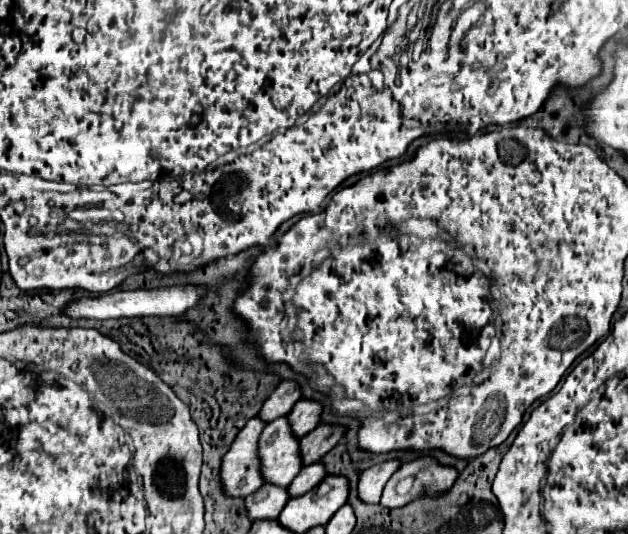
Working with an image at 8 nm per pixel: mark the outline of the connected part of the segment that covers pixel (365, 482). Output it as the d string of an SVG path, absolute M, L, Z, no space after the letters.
M390 459L390 461L378 463L378 465L362 471L360 483L358 483L360 499L364 499L366 503L378 503L384 485L388 483L388 479L392 477L392 473L398 467L400 467L400 459Z

